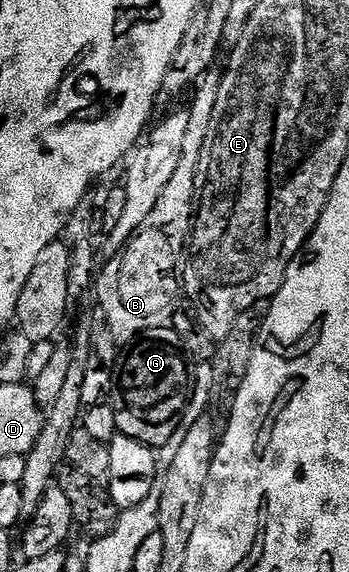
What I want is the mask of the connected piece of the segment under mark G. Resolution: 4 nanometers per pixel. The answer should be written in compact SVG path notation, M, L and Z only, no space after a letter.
M173 327L141 332L121 349L116 369L114 409L121 435L136 438L149 448L160 449L182 427L182 419L196 395L196 376L190 373L192 357Z

